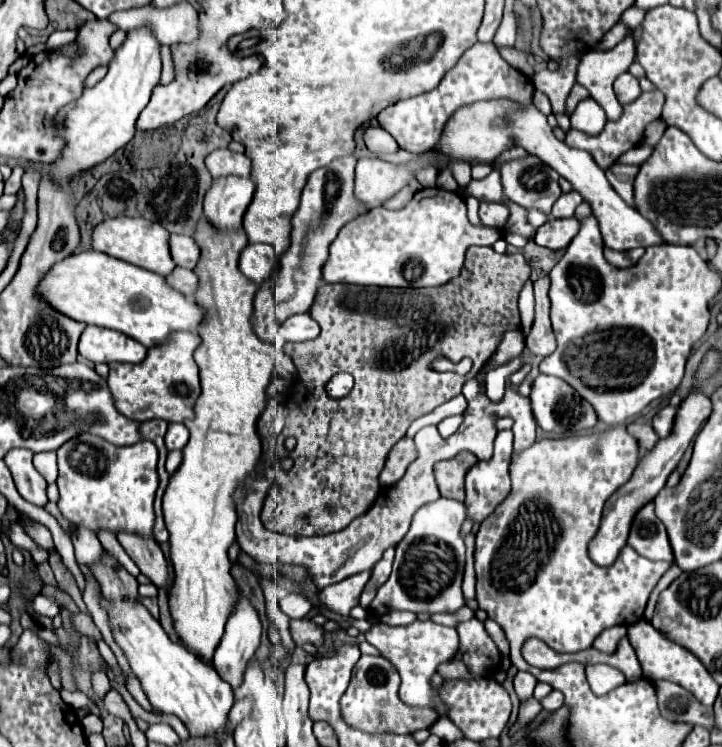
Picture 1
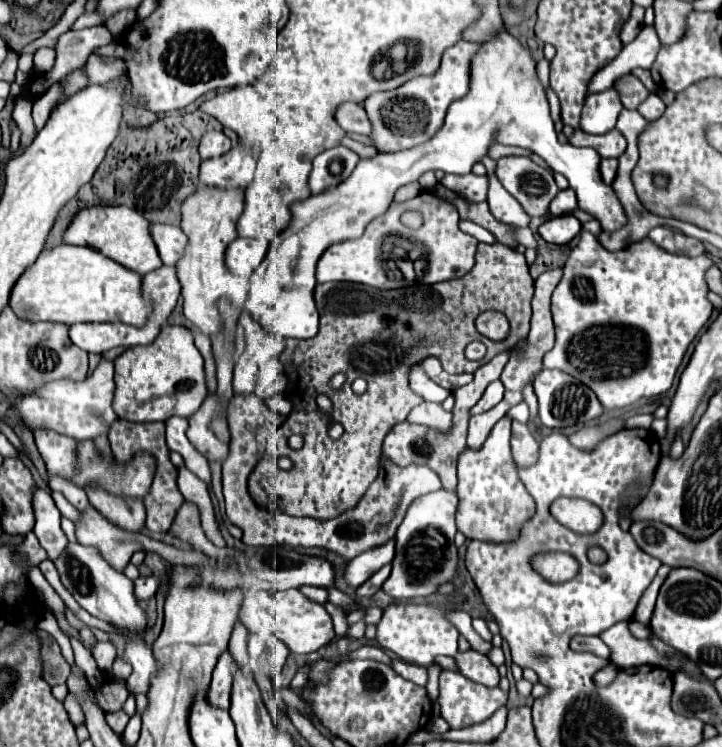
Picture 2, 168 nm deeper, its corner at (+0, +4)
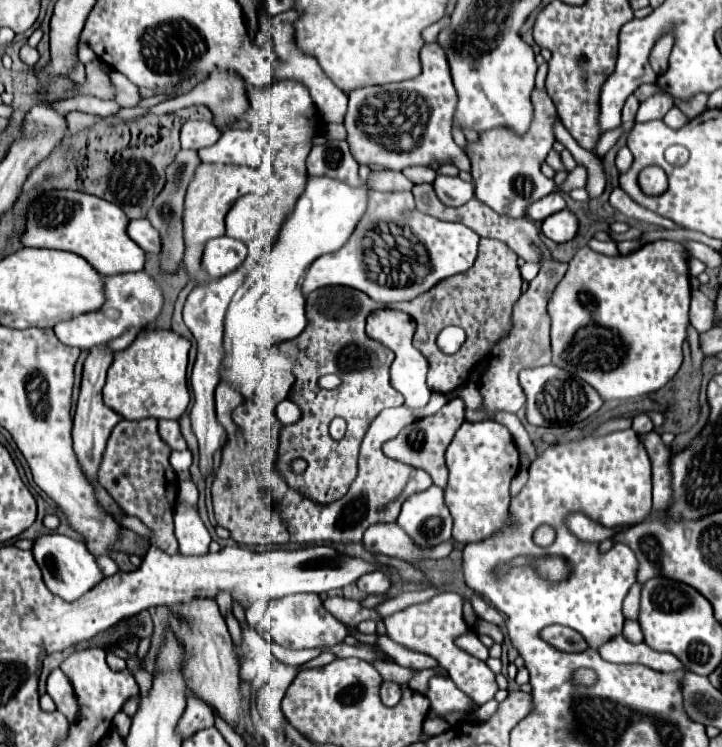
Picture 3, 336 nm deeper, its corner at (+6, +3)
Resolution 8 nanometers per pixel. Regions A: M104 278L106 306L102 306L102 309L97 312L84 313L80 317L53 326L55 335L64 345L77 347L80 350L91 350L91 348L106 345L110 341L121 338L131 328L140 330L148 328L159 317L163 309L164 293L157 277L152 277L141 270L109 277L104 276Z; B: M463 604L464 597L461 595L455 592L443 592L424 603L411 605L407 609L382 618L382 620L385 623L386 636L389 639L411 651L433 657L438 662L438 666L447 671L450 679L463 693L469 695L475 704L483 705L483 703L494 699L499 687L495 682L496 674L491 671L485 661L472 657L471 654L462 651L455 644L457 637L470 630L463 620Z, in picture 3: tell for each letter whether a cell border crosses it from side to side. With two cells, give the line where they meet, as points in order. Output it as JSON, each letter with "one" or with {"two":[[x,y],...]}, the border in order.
{"A":"one","B":"one"}

